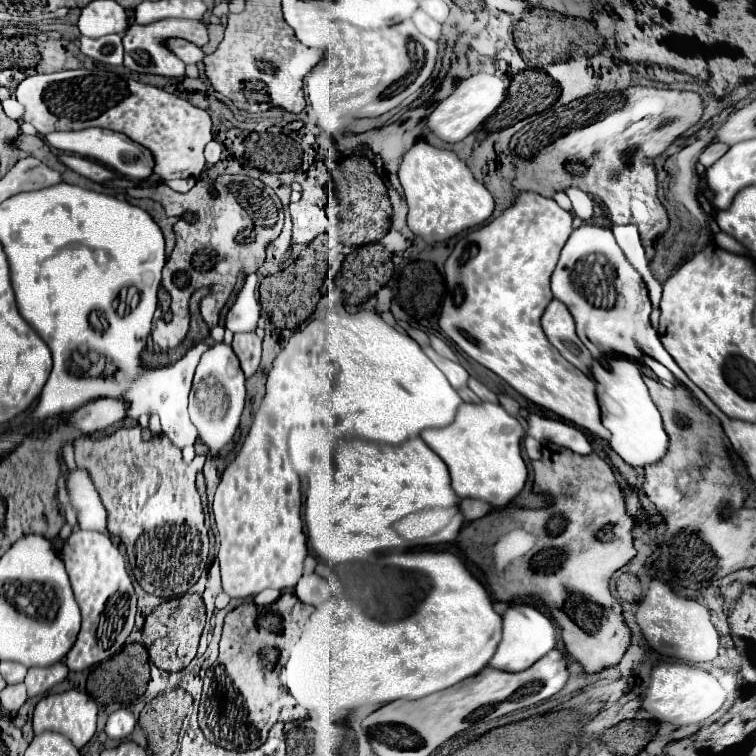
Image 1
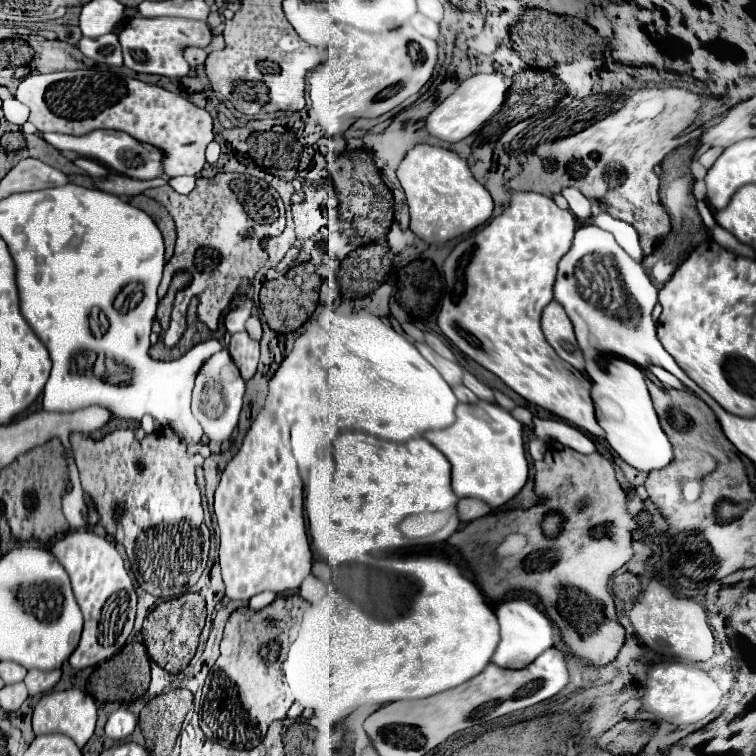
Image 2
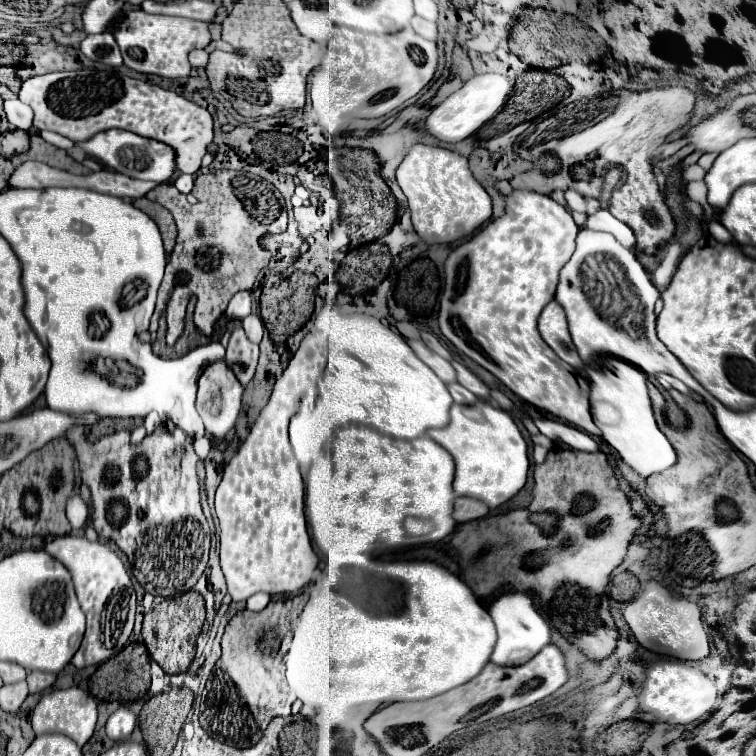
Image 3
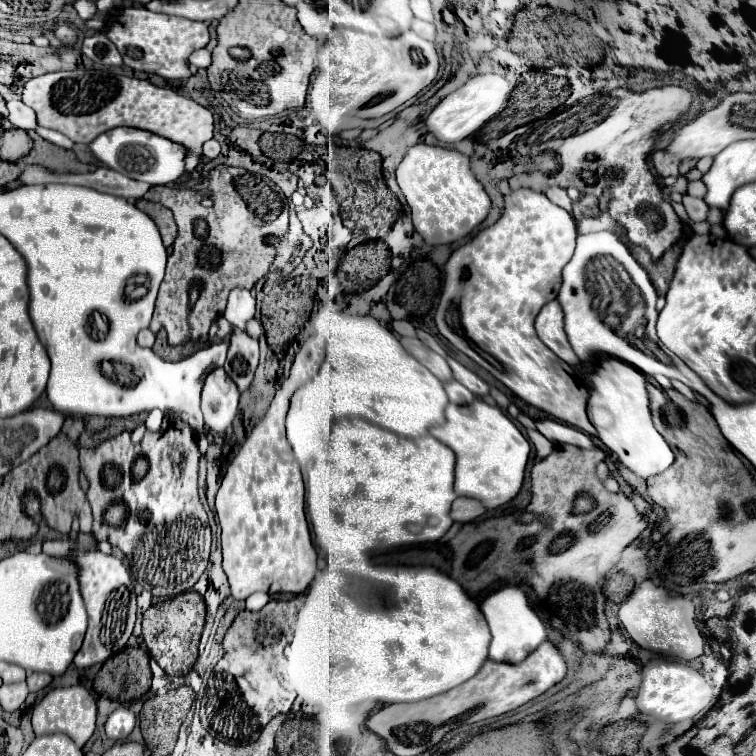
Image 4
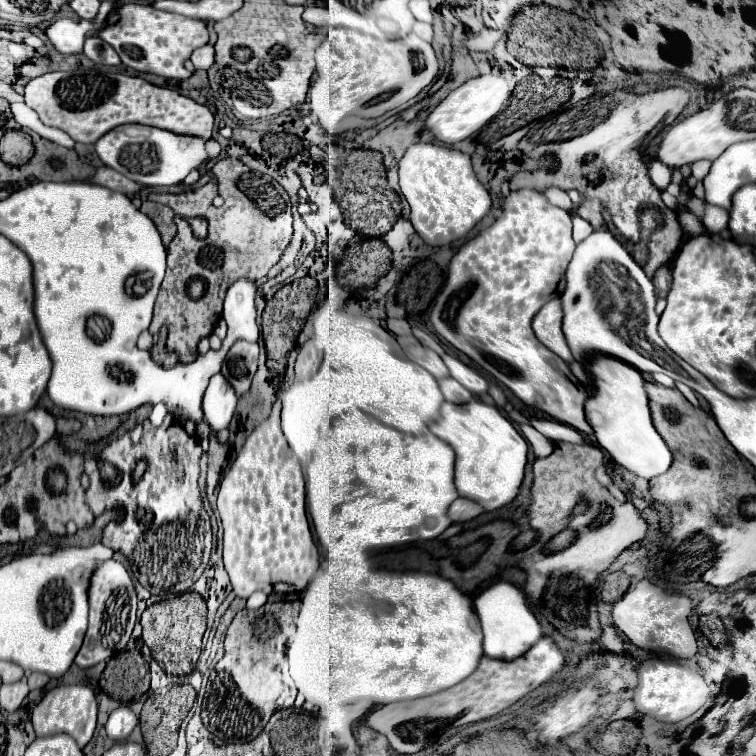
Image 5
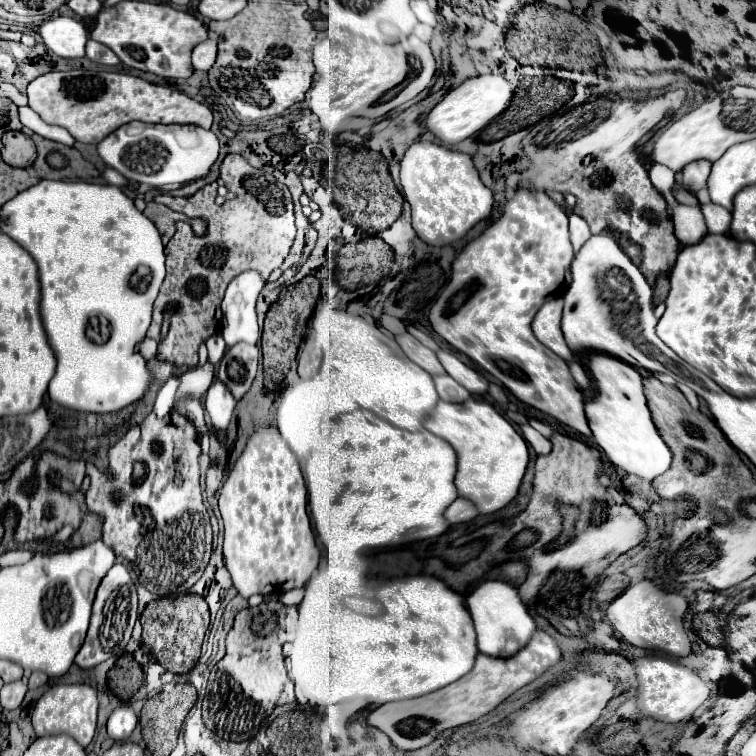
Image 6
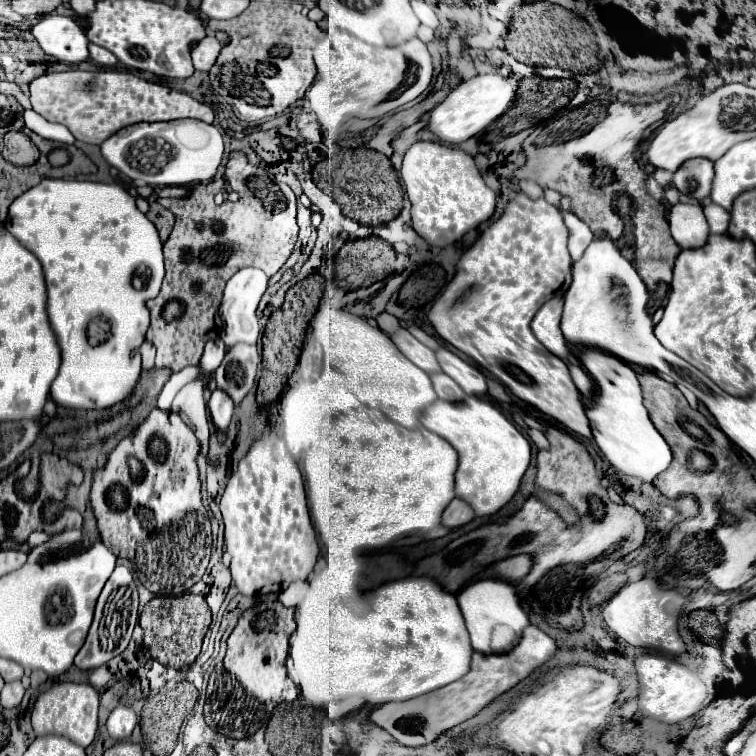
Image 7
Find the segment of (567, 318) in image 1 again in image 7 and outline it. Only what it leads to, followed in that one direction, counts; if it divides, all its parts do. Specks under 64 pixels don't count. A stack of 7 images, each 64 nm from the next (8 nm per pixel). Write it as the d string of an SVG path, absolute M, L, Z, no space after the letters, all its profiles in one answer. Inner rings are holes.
M554 296L536 312L532 320L532 332L546 346L546 350L566 360L570 350L560 330L560 316L562 316L562 298Z

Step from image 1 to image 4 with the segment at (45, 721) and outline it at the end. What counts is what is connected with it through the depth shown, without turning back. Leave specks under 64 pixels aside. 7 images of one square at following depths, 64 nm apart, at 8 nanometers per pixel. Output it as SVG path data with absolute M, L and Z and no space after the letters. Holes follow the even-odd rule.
M84 686L54 688L32 710L32 726L36 736L62 732L70 736L80 748L90 740L94 732L94 724L96 724L96 698Z

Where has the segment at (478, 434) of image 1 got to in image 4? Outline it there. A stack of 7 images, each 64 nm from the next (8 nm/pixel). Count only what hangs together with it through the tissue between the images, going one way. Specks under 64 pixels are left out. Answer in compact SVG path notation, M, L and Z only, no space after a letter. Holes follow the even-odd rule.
M474 400L470 406L448 404L444 414L446 422L432 426L430 434L452 448L456 454L456 494L476 498L488 510L510 502L522 488L530 454L528 440L500 408L488 406L482 400Z

